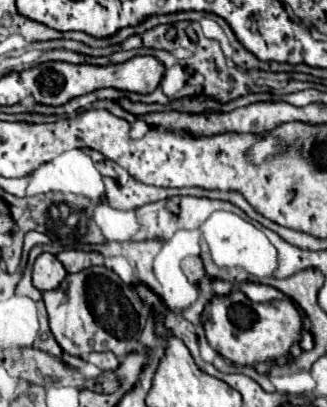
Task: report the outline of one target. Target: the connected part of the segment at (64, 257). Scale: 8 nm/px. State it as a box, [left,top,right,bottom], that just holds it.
[58,249,104,271]

